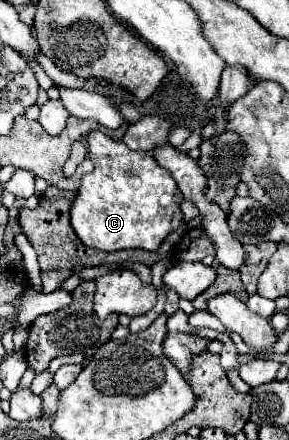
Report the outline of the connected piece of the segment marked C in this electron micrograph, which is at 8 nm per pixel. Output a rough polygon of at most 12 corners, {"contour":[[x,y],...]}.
{"contour":[[88,133],[70,209],[84,247],[158,251],[184,225],[172,175]]}

